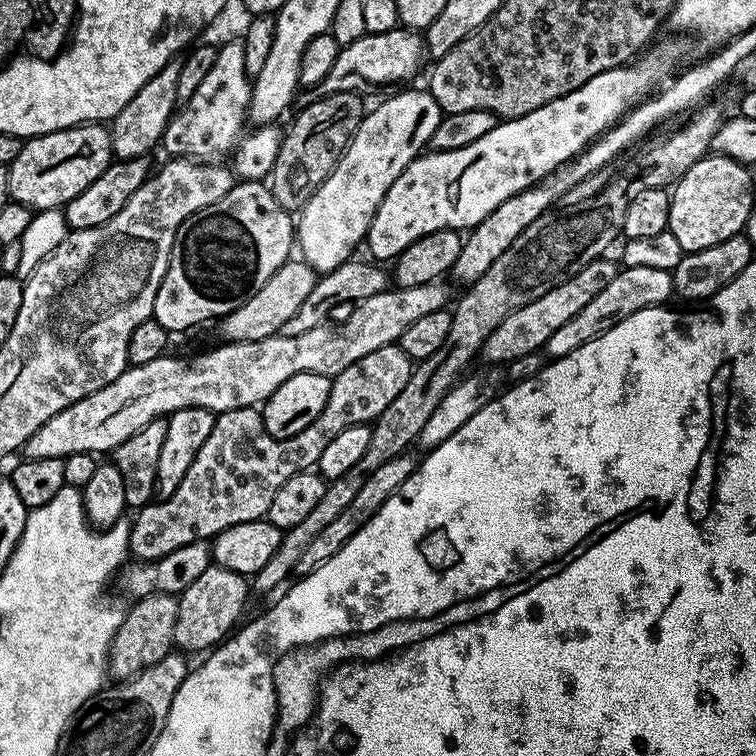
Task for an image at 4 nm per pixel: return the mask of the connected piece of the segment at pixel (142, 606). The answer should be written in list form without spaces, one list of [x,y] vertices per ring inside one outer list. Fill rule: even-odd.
[[[150,594],[146,598],[135,601],[124,613],[122,626],[112,639],[112,645],[108,651],[109,677],[113,681],[123,682],[132,676],[137,676],[142,670],[162,662],[166,654],[173,651],[174,626],[178,618],[179,599],[170,594]]]

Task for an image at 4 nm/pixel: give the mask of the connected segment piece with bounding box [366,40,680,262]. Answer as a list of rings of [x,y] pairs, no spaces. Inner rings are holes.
[[[668,40],[658,44],[656,52],[649,51],[623,68],[594,74],[594,78],[578,86],[578,90],[570,90],[570,94],[554,98],[554,102],[530,110],[530,114],[513,120],[501,119],[490,134],[478,138],[478,142],[470,142],[470,146],[445,152],[428,150],[417,156],[406,170],[402,170],[394,186],[386,190],[386,198],[382,198],[370,222],[366,248],[368,244],[371,259],[395,261],[406,246],[438,230],[471,230],[490,214],[490,210],[502,206],[506,198],[539,184],[575,159],[633,105],[644,100],[675,66],[680,56],[679,42]]]

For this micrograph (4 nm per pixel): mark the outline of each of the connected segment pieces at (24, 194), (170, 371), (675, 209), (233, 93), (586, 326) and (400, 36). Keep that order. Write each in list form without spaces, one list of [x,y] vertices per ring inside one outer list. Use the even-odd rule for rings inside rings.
[[[93,122],[91,124],[75,124],[72,128],[63,128],[57,132],[51,132],[45,136],[33,136],[25,139],[18,150],[18,158],[8,165],[8,177],[10,178],[9,197],[17,204],[25,204],[33,210],[43,210],[45,208],[63,209],[94,178],[98,178],[113,163],[112,154],[112,133],[103,123]]]
[[[435,280],[426,286],[409,288],[389,287],[374,298],[359,301],[341,324],[325,322],[306,330],[306,334],[262,338],[258,342],[220,342],[217,348],[201,354],[197,360],[184,364],[172,354],[154,358],[154,362],[133,364],[122,375],[106,386],[94,390],[86,398],[58,410],[50,422],[42,422],[24,444],[23,459],[58,458],[64,460],[84,453],[111,453],[130,434],[138,434],[142,426],[167,418],[183,408],[205,408],[213,414],[256,408],[294,374],[322,374],[336,376],[346,366],[366,358],[373,350],[399,341],[401,334],[418,318],[434,314],[445,307],[448,288],[444,282]]]
[[[704,154],[680,176],[676,189],[671,189],[670,222],[668,231],[678,238],[684,253],[706,250],[726,242],[726,238],[739,236],[745,231],[748,216],[754,211],[752,204],[752,176],[747,167],[725,156]]]
[[[240,38],[228,40],[216,48],[214,66],[210,66],[206,79],[188,100],[183,101],[182,107],[166,126],[162,148],[169,152],[169,157],[212,162],[239,138],[248,116],[248,103],[252,101],[252,85],[246,74],[243,49],[244,41]]]
[[[634,266],[633,268],[621,267],[616,273],[614,282],[609,282],[599,294],[570,322],[565,322],[562,330],[550,334],[546,345],[546,352],[549,357],[565,356],[570,350],[578,350],[578,346],[586,346],[594,338],[598,338],[610,326],[618,326],[630,314],[638,314],[638,310],[647,308],[658,308],[669,303],[673,299],[674,289],[672,286],[672,274],[666,270],[653,270],[650,266]]]
[[[397,26],[382,34],[369,32],[358,42],[350,42],[341,47],[338,62],[322,82],[314,89],[317,97],[324,97],[343,92],[366,93],[367,88],[388,88],[391,84],[400,84],[408,80],[420,68],[420,63],[426,60],[426,49],[423,35],[407,26]]]

